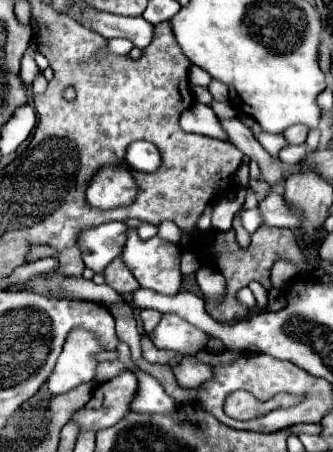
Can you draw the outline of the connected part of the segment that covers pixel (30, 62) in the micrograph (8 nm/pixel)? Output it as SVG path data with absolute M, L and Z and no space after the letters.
M26 53L26 55L24 55L24 59L22 59L22 69L20 69L20 77L22 77L24 85L26 85L26 87L28 87L28 85L32 85L32 81L34 81L38 75L40 75L38 65L36 65L36 63L34 63L34 59L30 57L30 53Z

